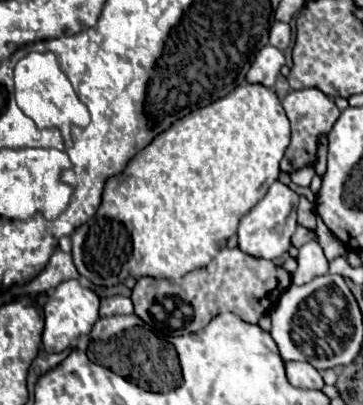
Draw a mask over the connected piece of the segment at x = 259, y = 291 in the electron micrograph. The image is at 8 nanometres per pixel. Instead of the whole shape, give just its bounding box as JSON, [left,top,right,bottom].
[133,248,291,336]

